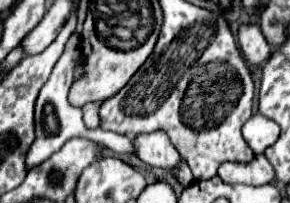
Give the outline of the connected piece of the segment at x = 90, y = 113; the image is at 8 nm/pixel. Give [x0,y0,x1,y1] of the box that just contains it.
[82,102,102,130]

